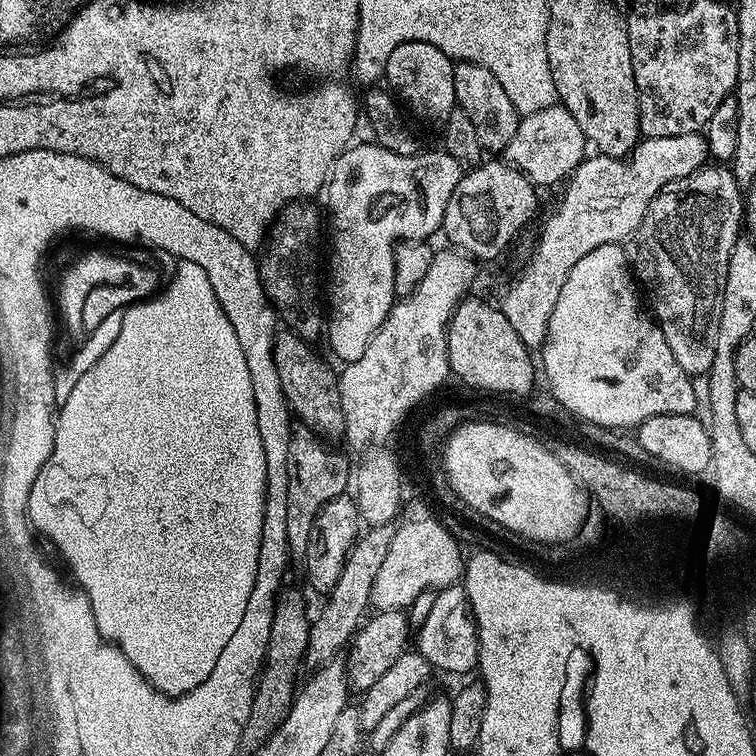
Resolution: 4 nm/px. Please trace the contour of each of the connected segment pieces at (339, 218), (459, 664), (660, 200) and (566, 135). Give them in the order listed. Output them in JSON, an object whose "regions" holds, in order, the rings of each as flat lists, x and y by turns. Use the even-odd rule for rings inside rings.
{"regions":[[[356,142,336,159,326,185,332,211,332,317,326,320,326,336,328,332,328,344,340,362,362,358,370,338,390,314,396,296,393,245,401,240,427,241,441,231,446,202,461,175,461,163,443,150,403,156,375,142],[352,224,372,248,352,248]],[[459,583,436,592,434,606,431,607,426,622,421,629,414,632,414,648,422,654,422,658,426,658,426,662,432,665,437,673,453,672,454,675,460,676,471,668,473,671,479,665,476,620,472,616,472,607,466,590]],[[714,167,718,168,699,168,694,174,686,174,667,184,650,202,642,222,626,241,628,263,639,287,646,293,651,315,659,324,666,346,670,346,678,366,691,377,703,376,712,369,714,346,718,342,718,314,722,314,722,290,726,286,726,266,734,242,741,237,744,218,742,185,734,178,731,167]],[[557,104,538,110,521,119,514,138,504,149,504,158,511,166,521,170,535,185,561,183,581,163,588,152,588,143,582,128,564,105]]]}

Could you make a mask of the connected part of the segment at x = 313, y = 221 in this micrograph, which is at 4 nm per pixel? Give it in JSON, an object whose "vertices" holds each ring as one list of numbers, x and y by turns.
{"vertices":[[293,202,285,204,278,219,270,229,270,235,263,249,264,257,259,257,260,281,264,284,264,292,272,307,282,317,289,329,297,332,308,342,314,341,316,335,322,332,322,316,316,313,316,263,320,260,320,212,312,202]]}

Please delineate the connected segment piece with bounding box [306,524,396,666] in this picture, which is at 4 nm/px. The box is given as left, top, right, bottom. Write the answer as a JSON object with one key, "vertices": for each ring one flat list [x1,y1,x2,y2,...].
{"vertices":[[377,524,369,527,357,539,356,544,350,550,350,554,344,563,342,574,338,576,338,582,334,586,334,590,327,597,328,600,324,604,324,609,320,612,320,617,311,621,308,629,308,655,306,657,307,663,312,663,312,666,319,666,321,664,329,664,331,660,337,659,345,646,351,641,352,637,360,631,361,625,364,623,366,617,370,612,371,600,371,586,374,585,374,578,377,577,378,570,381,569,382,562,385,561,386,554,389,553,391,539,394,538,396,528,392,524]]}

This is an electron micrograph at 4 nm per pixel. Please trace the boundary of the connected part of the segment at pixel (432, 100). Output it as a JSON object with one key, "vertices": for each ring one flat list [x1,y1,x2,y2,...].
{"vertices":[[404,42,390,54,384,71,387,85,397,94,397,97,420,115,438,120,444,124,457,107,454,90,454,65,452,57,443,54,438,46,430,42]]}

